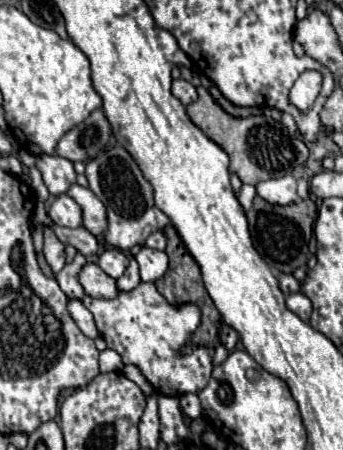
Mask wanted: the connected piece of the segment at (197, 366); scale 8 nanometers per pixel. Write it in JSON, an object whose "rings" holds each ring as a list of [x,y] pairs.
{"rings":[[[140,283],[136,289],[128,293],[118,293],[114,299],[94,299],[86,295],[82,303],[94,315],[96,327],[100,335],[104,337],[108,349],[114,349],[122,357],[124,365],[136,365],[142,371],[142,375],[150,381],[156,393],[178,397],[184,393],[200,393],[208,385],[210,375],[212,375],[212,351],[208,347],[202,345],[192,355],[184,355],[184,357],[176,355],[176,351],[190,339],[190,333],[200,327],[200,311],[196,305],[186,305],[186,317],[180,317],[180,311],[174,309],[158,293],[154,283]]]}

